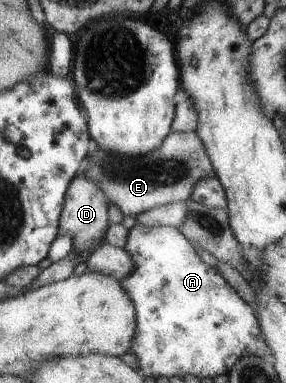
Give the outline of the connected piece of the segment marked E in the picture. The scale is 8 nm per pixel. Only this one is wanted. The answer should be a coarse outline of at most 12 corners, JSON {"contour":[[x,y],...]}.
{"contour":[[196,131],[124,158],[94,146],[86,176],[123,215],[189,201],[214,175]]}

